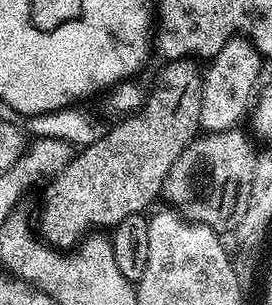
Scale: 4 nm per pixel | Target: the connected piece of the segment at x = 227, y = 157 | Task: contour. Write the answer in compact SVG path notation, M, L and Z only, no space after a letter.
M240 127L225 132L205 132L198 135L179 154L177 161L165 179L163 200L178 216L195 224L202 224L214 230L222 230L234 223L239 212L237 187L251 182L255 151Z

